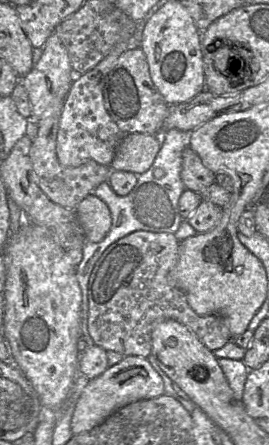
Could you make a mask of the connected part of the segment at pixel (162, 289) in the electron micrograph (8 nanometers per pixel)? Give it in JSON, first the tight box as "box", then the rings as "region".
{"box":[88,231,233,358],"region":[[[135,231],[104,251],[88,285],[88,329],[96,345],[124,356],[147,358],[152,353],[153,329],[166,319],[187,326],[211,352],[233,339],[222,317],[198,315],[189,306],[185,294],[170,283],[169,273],[179,259],[179,244],[172,233]]]}

